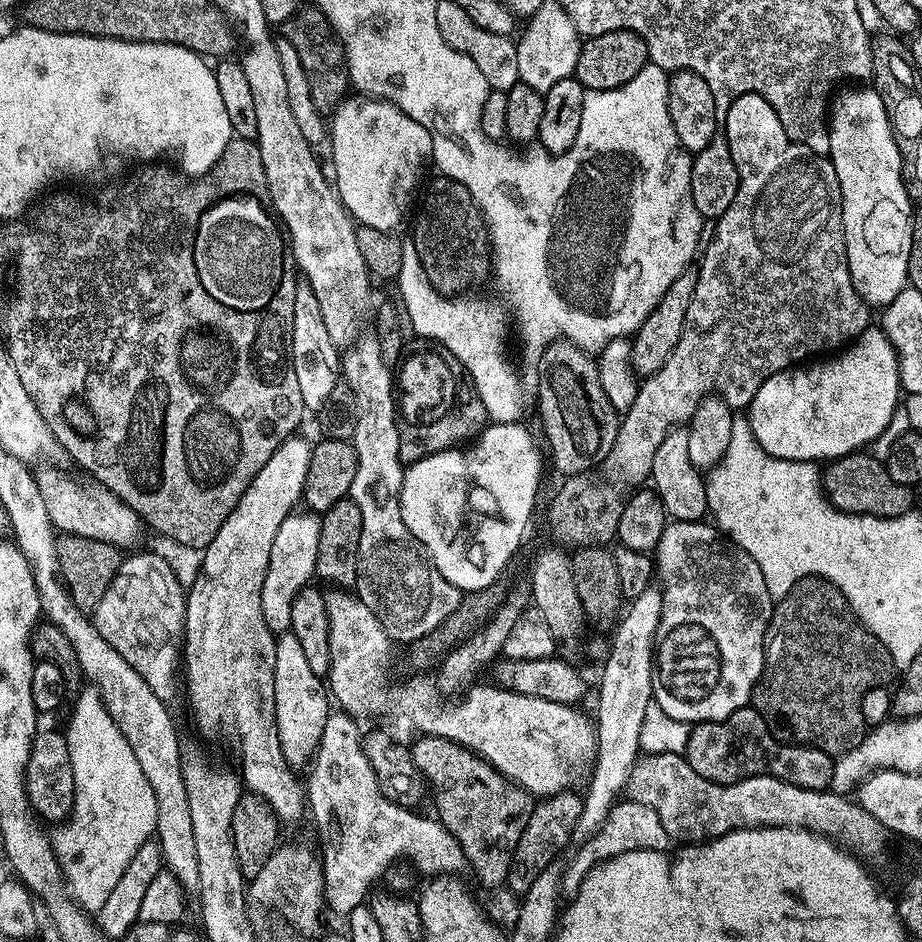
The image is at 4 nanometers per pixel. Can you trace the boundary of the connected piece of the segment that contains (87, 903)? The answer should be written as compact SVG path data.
M84 686L75 700L76 709L66 727L70 766L74 770L74 806L71 816L61 827L56 843L56 861L64 871L64 879L76 903L85 912L96 914L113 893L114 886L125 873L134 854L138 853L138 848L153 839L158 806L154 802L154 790L150 790L150 782L146 782L146 774L142 774L142 766L138 766L138 758L134 758L134 750L130 750L130 742L126 742L122 730L106 710L99 692L95 687Z

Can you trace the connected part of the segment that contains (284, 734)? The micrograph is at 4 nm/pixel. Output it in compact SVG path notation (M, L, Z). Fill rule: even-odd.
M292 631L276 636L274 654L274 702L276 703L276 721L278 738L282 742L282 754L286 762L293 766L304 765L309 761L310 753L320 741L320 735L330 714L330 692L325 681L310 670L310 665Z

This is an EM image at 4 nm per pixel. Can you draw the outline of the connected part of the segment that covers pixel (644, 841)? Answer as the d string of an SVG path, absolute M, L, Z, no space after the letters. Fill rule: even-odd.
M627 798L621 799L612 808L603 827L595 835L591 836L589 840L583 841L579 845L580 850L577 852L576 858L571 863L567 863L567 891L569 888L569 893L575 894L579 892L580 885L584 883L589 873L600 865L607 863L608 860L613 860L622 854L636 850L658 850L663 852L669 847L669 844L666 826L662 826L658 814L654 814L654 810L650 810L650 806Z

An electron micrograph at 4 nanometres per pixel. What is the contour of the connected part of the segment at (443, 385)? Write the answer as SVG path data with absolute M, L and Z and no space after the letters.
M435 342L421 345L412 356L405 355L398 368L398 454L405 466L475 441L490 423L482 398L472 396L460 364L448 356L450 350L440 352L442 346Z

